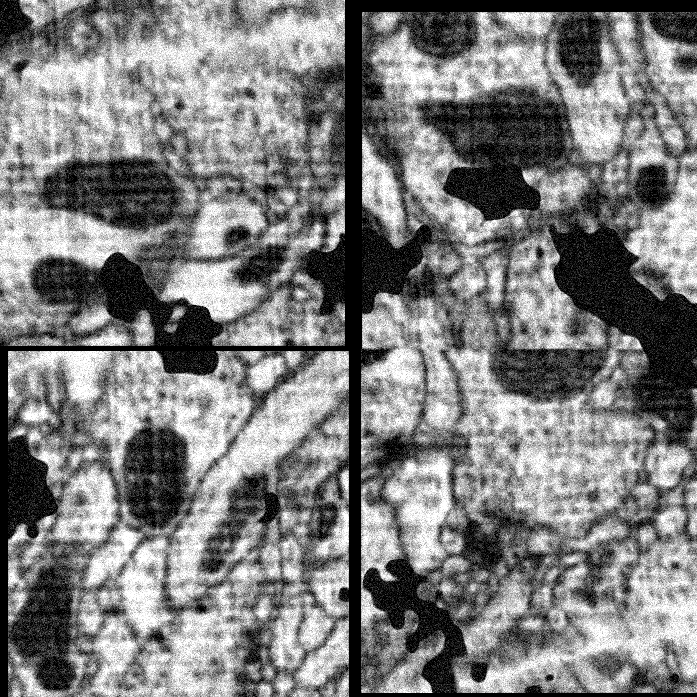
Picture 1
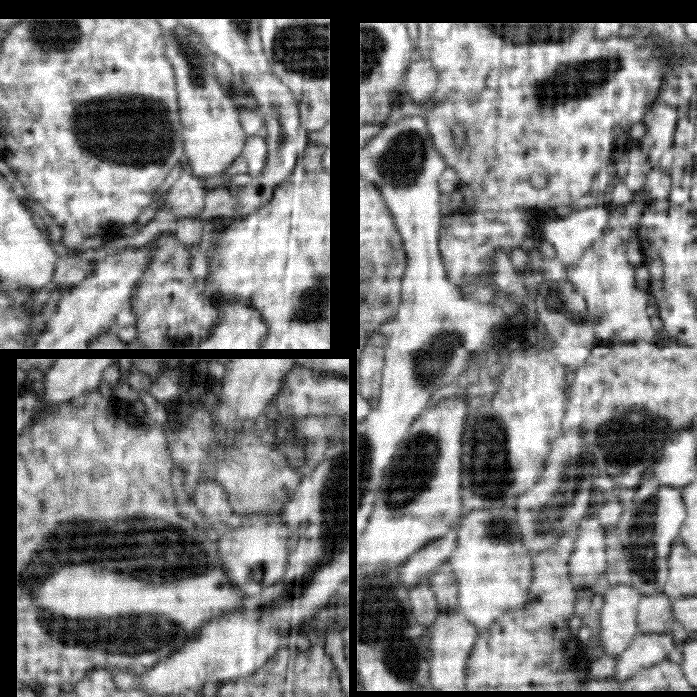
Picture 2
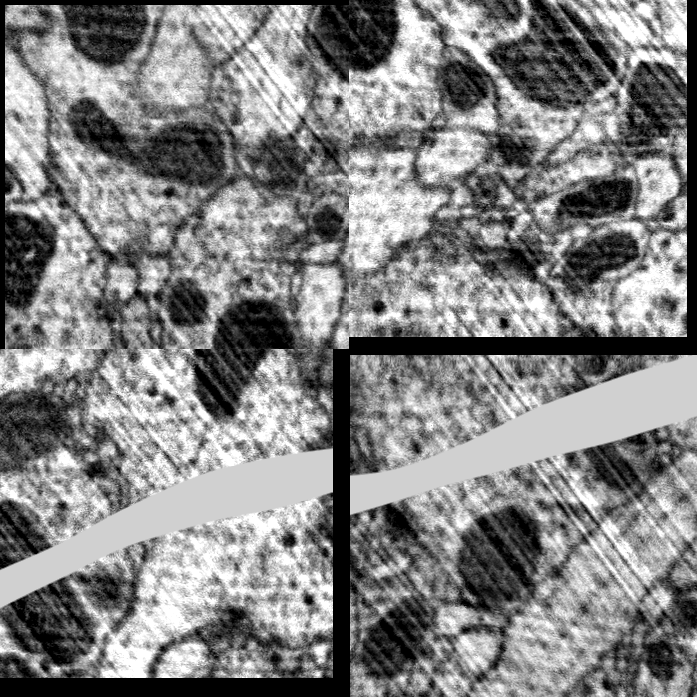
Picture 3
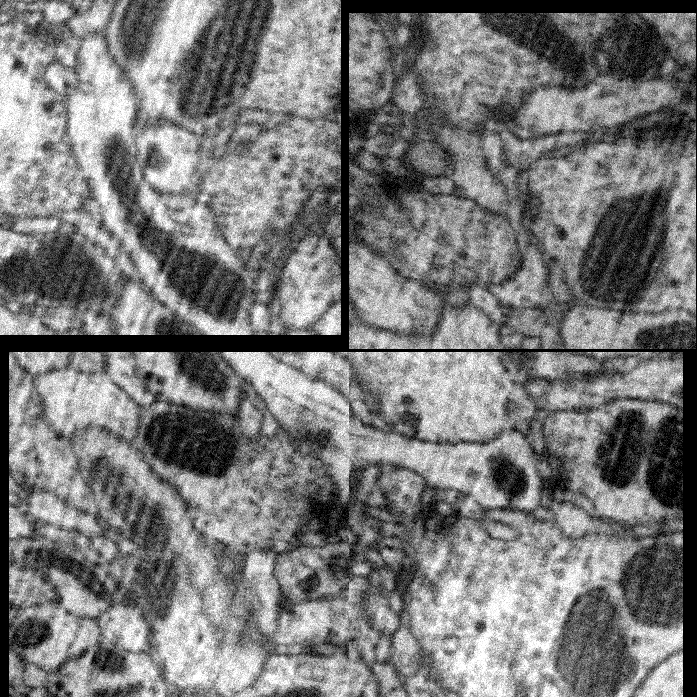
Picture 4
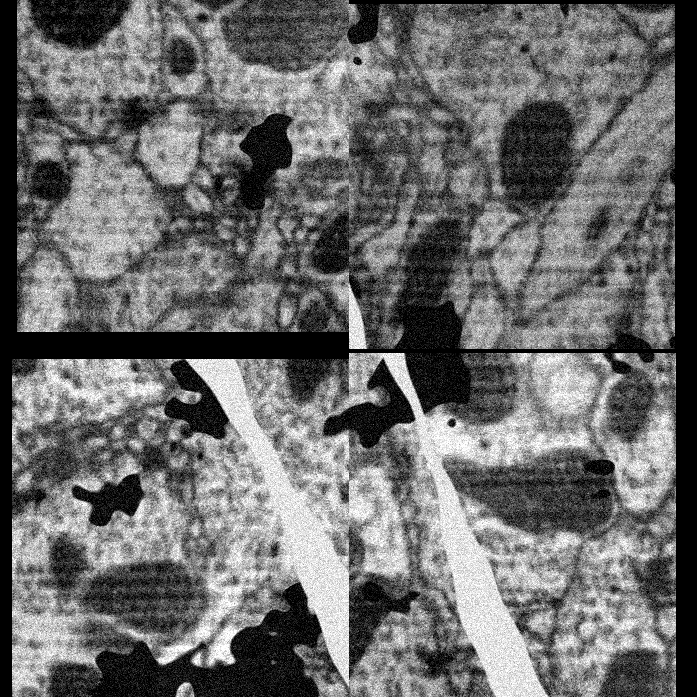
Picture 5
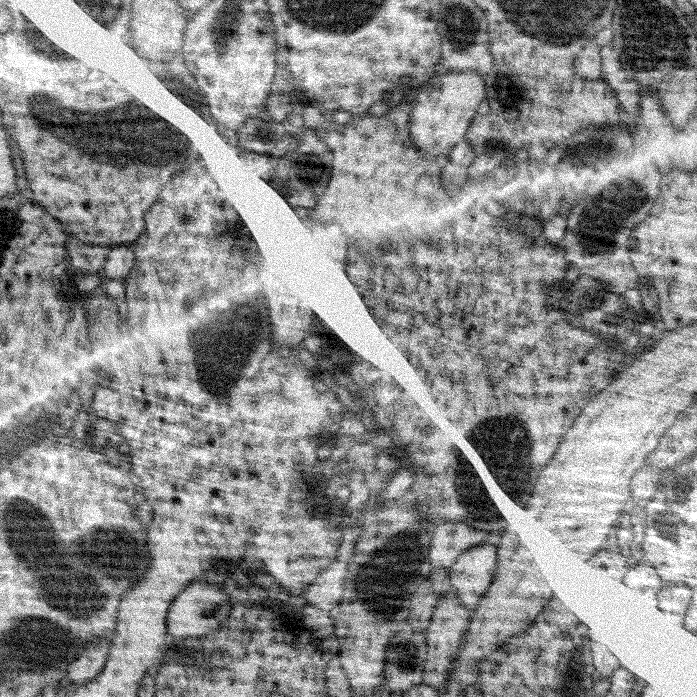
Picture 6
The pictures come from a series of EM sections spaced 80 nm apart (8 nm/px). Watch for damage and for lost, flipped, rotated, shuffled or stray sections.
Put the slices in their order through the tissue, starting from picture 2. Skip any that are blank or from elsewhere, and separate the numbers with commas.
2, 4, 1, 5, 6, 3

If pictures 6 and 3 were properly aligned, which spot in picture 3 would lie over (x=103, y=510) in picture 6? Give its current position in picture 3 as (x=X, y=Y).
(x=90, y=515)

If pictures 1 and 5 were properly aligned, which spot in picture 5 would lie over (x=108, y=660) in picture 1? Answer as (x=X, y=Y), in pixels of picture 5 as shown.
(x=472, y=344)

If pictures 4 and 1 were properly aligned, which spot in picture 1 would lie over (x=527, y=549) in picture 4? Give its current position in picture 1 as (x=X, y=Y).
(x=479, y=450)

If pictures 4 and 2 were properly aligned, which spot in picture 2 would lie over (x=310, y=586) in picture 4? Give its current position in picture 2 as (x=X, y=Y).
(x=585, y=323)

